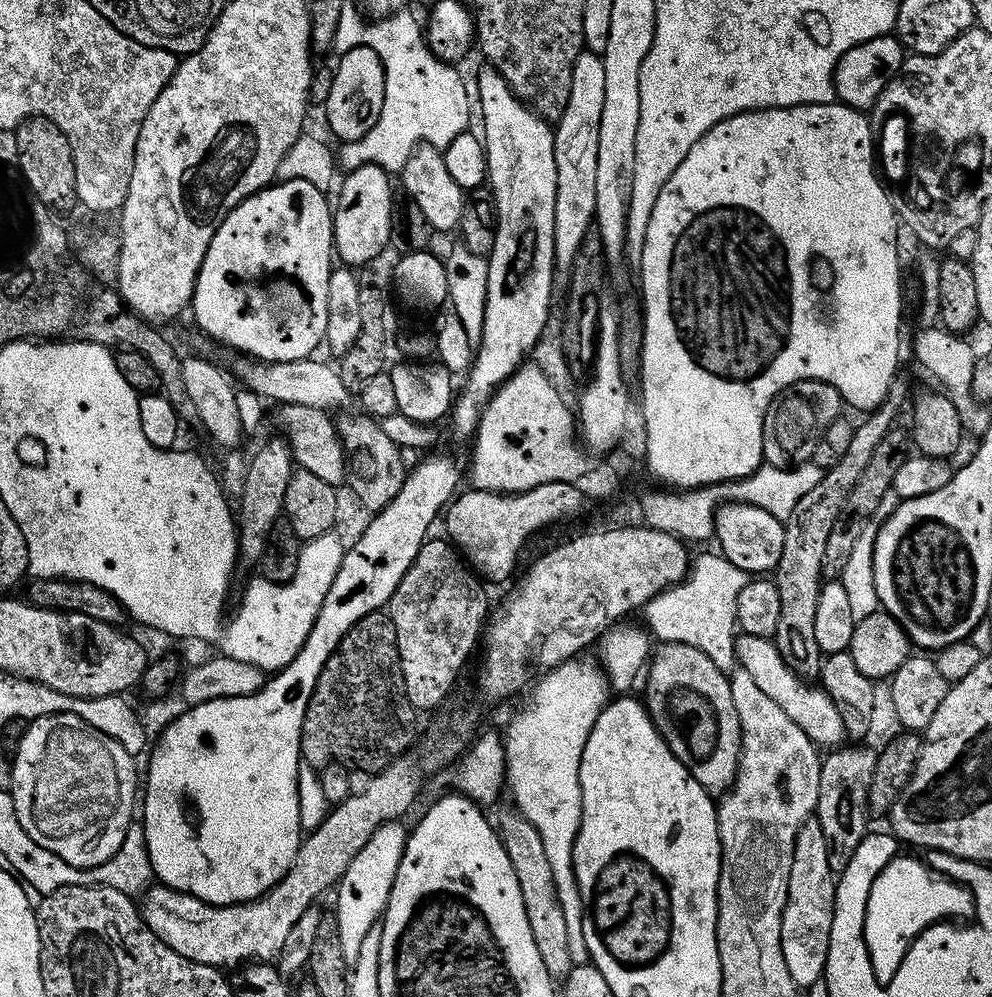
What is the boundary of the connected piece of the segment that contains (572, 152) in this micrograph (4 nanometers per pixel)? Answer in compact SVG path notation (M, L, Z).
M587 50L580 52L571 74L569 101L566 102L562 118L556 121L553 129L555 173L558 174L554 204L554 264L555 269L559 273L562 271L562 274L569 273L584 232L595 219L595 171L598 166L599 121L602 118L605 91L606 72L603 57Z

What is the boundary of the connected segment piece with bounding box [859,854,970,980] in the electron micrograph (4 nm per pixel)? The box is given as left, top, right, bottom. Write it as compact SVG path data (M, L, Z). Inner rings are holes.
M893 855L892 866L882 874L878 884L874 886L872 900L868 902L866 916L862 916L860 924L861 948L864 948L865 960L874 962L876 974L880 980L888 980L898 966L906 958L906 952L910 944L916 940L916 936L928 928L928 926L948 926L950 922L970 918L970 889L967 884L952 880L947 880L944 876L939 876L936 872L931 872L922 861L916 856Z

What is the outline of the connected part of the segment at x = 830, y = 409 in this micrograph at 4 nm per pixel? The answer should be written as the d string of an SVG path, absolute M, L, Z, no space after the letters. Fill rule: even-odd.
M799 380L790 387L784 388L770 402L764 415L762 426L762 450L764 451L764 464L772 464L775 468L795 468L798 464L811 461L814 446L820 440L820 433L830 422L841 419L842 401L838 390L824 380Z

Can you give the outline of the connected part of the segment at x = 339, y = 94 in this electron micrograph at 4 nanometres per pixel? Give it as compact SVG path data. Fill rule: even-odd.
M354 46L354 50L343 53L340 61L334 64L333 85L330 87L329 97L323 102L322 111L328 119L328 128L343 142L351 142L365 136L378 122L382 114L382 102L386 94L386 74L378 54L370 50L370 46Z

